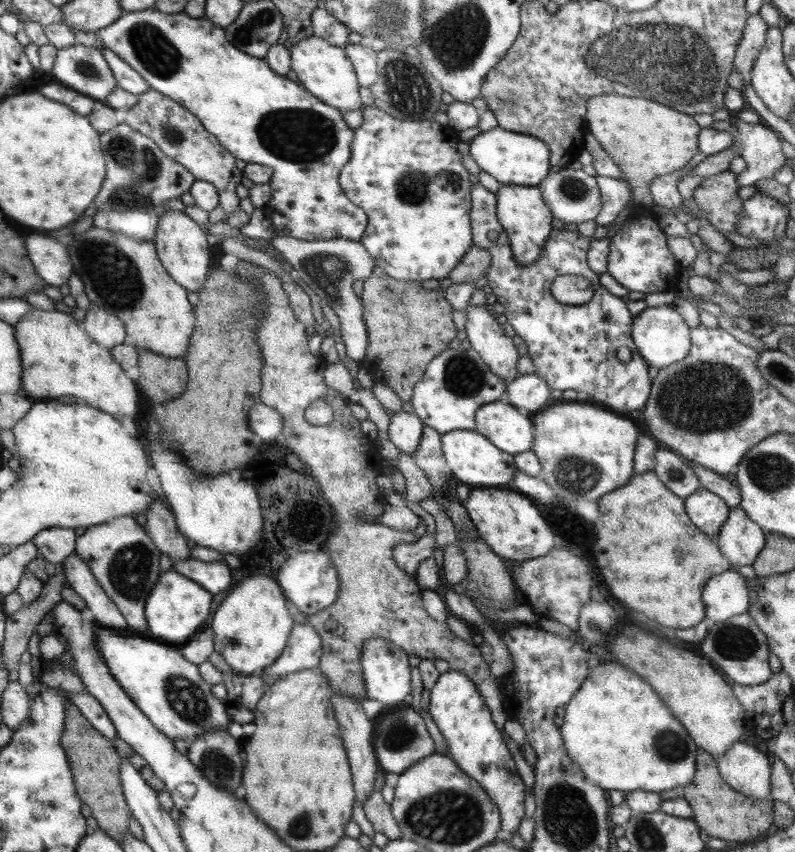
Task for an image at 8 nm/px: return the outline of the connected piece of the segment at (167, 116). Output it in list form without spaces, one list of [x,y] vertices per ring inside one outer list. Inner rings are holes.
[[[147,88],[136,98],[137,102],[129,110],[124,110],[123,123],[152,140],[163,154],[183,166],[194,180],[210,182],[217,191],[218,205],[223,209],[226,217],[233,210],[239,209],[239,198],[234,190],[241,181],[242,173],[235,167],[236,158],[233,158],[195,117],[163,94]]]

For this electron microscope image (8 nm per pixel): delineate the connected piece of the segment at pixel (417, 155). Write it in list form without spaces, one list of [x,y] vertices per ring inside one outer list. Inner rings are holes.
[[[369,108],[362,110],[362,121],[355,127],[349,145],[350,155],[343,168],[339,170],[338,183],[344,195],[355,206],[358,206],[366,214],[367,226],[361,235],[359,242],[361,246],[370,254],[374,266],[380,268],[388,277],[395,280],[410,280],[421,283],[423,280],[439,280],[448,276],[451,269],[460,261],[460,258],[472,245],[470,229],[470,182],[469,173],[461,163],[461,154],[457,151],[458,132],[448,125],[441,126],[433,119],[420,120],[419,122],[409,120],[397,120],[389,114]]]

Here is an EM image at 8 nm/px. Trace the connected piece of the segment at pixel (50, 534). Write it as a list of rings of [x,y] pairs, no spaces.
[[[52,527],[39,532],[33,539],[33,545],[38,555],[51,564],[59,566],[74,553],[76,537],[71,529]]]

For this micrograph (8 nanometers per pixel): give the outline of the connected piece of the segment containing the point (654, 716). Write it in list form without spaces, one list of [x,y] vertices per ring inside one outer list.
[[[603,664],[590,668],[583,684],[566,704],[562,719],[559,730],[568,757],[581,768],[581,772],[589,780],[593,780],[595,786],[603,790],[642,790],[658,793],[661,790],[680,789],[692,781],[698,749],[695,743],[681,723],[661,704],[651,686],[645,684],[631,670],[621,668],[619,664]]]

